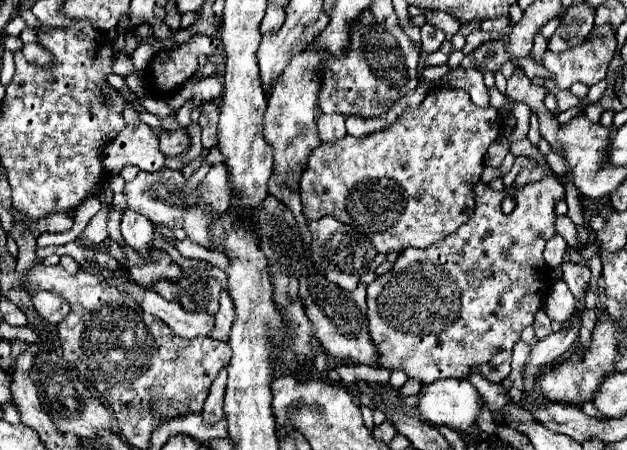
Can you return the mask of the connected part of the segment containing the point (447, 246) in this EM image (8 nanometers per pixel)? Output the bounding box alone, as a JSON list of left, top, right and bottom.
[367,174,565,384]

